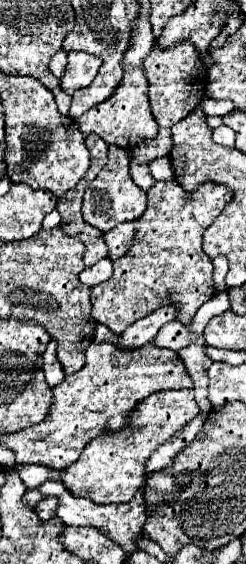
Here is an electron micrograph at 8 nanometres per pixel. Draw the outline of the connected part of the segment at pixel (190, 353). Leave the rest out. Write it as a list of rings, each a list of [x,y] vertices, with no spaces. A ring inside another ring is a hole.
[[[197,338],[195,342],[191,342],[191,346],[181,349],[178,354],[193,380],[195,398],[201,412],[211,410],[211,402],[207,398],[207,372],[205,372],[207,366],[211,364],[211,358],[205,356],[205,340]]]

